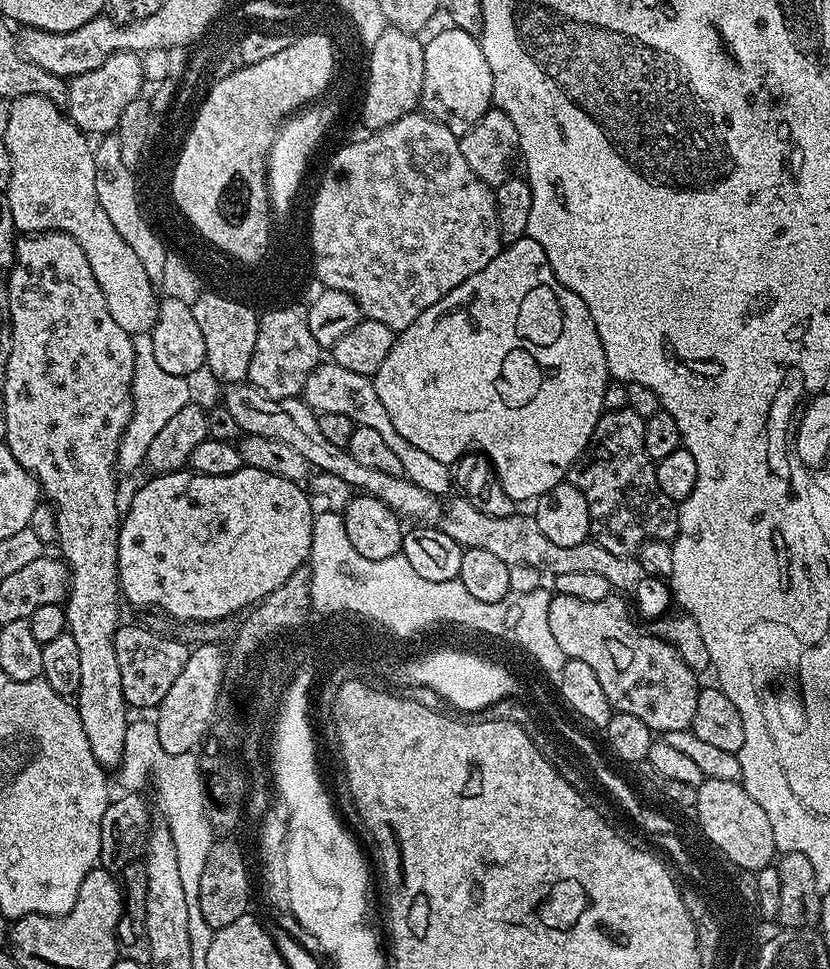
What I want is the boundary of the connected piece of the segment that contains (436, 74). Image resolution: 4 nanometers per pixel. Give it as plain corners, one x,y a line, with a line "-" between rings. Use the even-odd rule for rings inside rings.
455,26
447,27
434,33
424,44
424,81
419,107
424,115
431,116
439,124
447,126
454,135
461,137
493,107
494,74
490,74
490,62
486,62
486,54
482,54
482,46
473,33

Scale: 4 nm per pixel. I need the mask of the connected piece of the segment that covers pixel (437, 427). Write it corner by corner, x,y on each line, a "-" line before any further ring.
526,235
515,244
507,245
506,250
502,250
495,259
482,266
478,274
470,274
466,282
454,286
454,290
450,290
450,294
446,294
443,300
422,310
422,314
418,314
418,318
414,318
414,322
410,322
410,326
397,335
390,354
386,354
386,362
382,362
375,374
374,383
378,398
382,398
382,406
386,406
386,414
390,414
390,422
398,426
398,434
404,435
406,441
419,450
428,451
431,457
445,462
453,462
452,460
456,459
459,461
462,454
471,449
468,448
471,444
477,444
488,451
487,459
507,496
513,502
532,502
546,490
561,483
588,447
594,434
594,426
604,412
602,394
606,394
609,379
606,354
602,350
602,342
598,338
598,330
594,326
594,318
590,318
586,302
582,302
578,294
569,291
564,284
557,281
554,270
548,266
546,250
542,250
542,246
538,246

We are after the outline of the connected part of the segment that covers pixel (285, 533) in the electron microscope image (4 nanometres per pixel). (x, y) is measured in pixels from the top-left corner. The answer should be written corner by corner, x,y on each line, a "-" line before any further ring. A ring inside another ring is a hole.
247,466
239,468
234,474
225,476
197,476
187,471
165,472
151,477
149,484
144,484
136,492
128,512
123,513
120,521
120,537
118,538
118,577
119,587
125,601
129,600
136,608
161,608
168,616
173,616
179,622
206,624
214,620
227,620
235,617
235,612
243,613
260,603
278,586
294,574
294,570
305,567
312,554
312,517
314,515
313,501
307,491
303,492
300,484
290,482
286,478
278,478
278,474
266,474
266,470
254,470

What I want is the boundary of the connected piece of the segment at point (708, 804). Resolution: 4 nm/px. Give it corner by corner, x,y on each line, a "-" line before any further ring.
705,780
696,789
697,802
694,807
694,816
704,821
708,835
720,844
719,850
726,854
730,862
744,868
749,874
761,872
777,859
778,853
774,842
774,830
770,827
770,818
766,818
766,810
750,798
740,782
718,782

